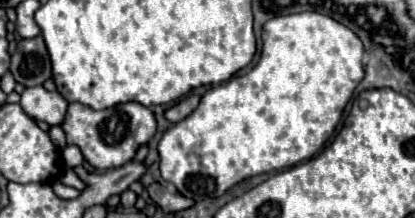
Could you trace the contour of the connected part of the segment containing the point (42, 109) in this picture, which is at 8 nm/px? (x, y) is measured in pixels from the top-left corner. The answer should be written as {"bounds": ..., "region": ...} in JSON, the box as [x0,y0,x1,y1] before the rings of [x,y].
{"bounds":[20,85,68,125],"region":[[[38,85],[38,87],[24,89],[20,105],[32,119],[46,121],[48,125],[60,125],[64,119],[68,101],[62,99],[58,91],[46,91],[42,85]]]}

